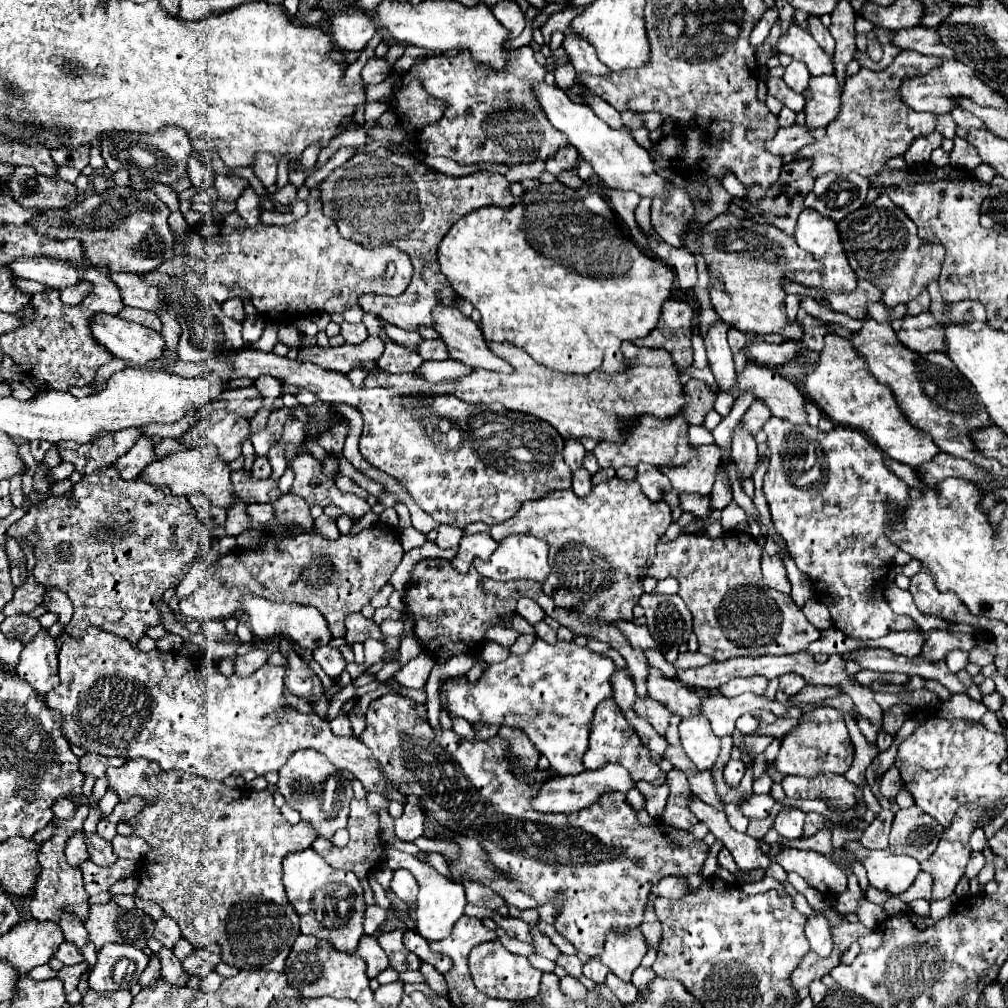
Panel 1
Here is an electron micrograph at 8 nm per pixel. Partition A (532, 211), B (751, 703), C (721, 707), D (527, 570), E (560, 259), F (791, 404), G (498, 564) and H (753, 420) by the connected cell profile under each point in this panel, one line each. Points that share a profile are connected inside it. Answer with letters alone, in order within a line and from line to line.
A E
B C
D G
F
H

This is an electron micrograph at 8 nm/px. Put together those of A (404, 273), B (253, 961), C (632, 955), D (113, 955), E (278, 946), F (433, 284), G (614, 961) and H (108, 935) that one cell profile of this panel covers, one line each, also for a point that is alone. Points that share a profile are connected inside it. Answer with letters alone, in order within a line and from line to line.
A
B E
C G
D
F
H

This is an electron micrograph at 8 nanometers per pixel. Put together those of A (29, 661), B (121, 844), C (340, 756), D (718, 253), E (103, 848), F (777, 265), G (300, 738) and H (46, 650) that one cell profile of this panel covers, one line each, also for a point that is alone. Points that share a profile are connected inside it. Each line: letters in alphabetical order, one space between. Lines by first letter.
A H
B
C G
D F
E

